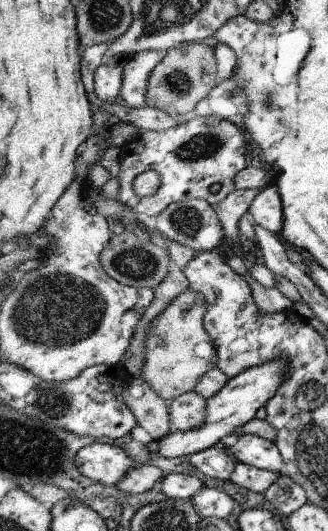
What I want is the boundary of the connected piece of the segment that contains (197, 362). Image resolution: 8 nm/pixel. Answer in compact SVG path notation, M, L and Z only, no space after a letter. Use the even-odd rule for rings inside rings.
M191 287L157 317L147 335L147 358L142 376L169 402L196 390L201 377L217 367L217 348L205 327L208 303L204 292Z

